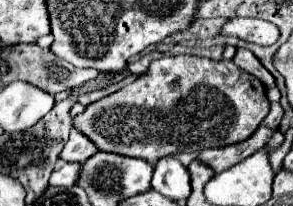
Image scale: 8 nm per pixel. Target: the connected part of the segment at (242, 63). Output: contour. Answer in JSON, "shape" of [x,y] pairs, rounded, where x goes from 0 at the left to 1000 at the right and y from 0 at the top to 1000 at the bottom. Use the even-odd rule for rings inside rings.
{"shape":[[[809,233],[809,262],[795,282],[795,301],[809,311],[809,330],[823,330],[829,350],[850,350],[863,359],[870,379],[881,379],[911,432],[932,427],[939,417],[939,379],[925,369],[925,350],[884,301],[884,282],[843,243],[843,233]]]}

